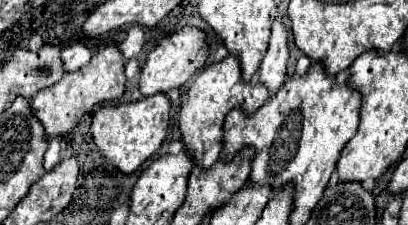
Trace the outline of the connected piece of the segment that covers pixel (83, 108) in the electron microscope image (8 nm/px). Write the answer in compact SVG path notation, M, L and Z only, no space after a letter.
M109 44L105 50L93 54L89 66L65 74L55 86L41 90L33 100L31 100L31 112L35 114L37 120L43 122L43 130L47 130L47 138L59 138L69 134L83 114L87 114L93 106L119 100L125 90L125 68L123 68L123 58L121 52L115 44Z

